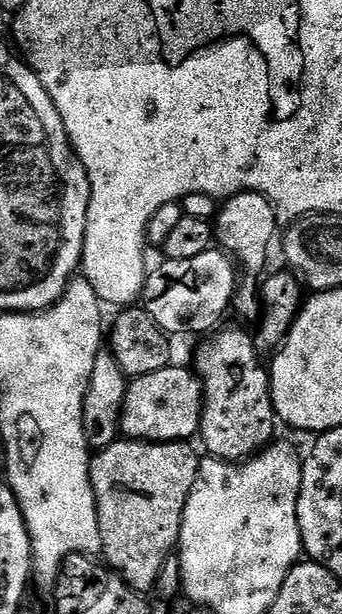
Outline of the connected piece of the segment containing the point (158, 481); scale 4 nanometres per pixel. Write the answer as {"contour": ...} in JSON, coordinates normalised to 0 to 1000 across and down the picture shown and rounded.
{"contour":[[[354,713],[336,717],[322,726],[289,731],[266,744],[257,770],[263,772],[263,785],[275,798],[275,811],[281,813],[281,829],[287,831],[287,863],[298,870],[298,889],[292,899],[298,901],[301,917],[313,919],[327,930],[348,935],[363,946],[377,951],[386,959],[412,967],[433,967],[453,959],[462,948],[462,935],[474,928],[474,915],[485,915],[491,906],[506,904],[518,897],[526,884],[526,858],[532,857],[532,844],[544,831],[544,818],[556,811],[556,798],[567,798],[567,785],[579,779],[579,765],[585,764],[588,744],[573,743],[573,736],[561,731],[558,721],[535,717],[500,717],[497,720],[462,720],[444,723],[433,717],[377,717]]]}

